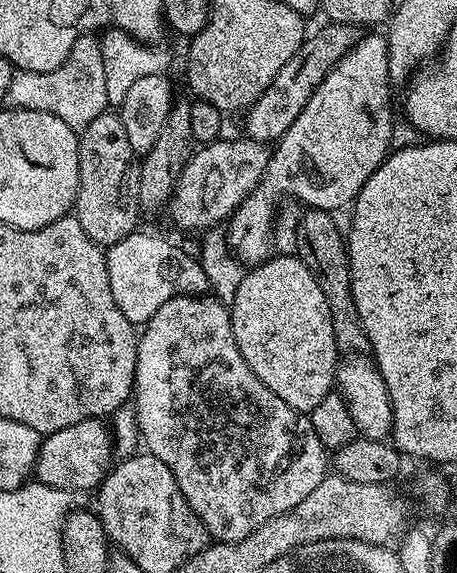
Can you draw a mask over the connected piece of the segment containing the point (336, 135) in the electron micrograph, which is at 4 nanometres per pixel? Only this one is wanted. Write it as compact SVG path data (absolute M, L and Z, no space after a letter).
M363 36L314 89L296 123L273 146L262 182L229 218L228 249L243 266L260 265L271 256L272 230L276 225L274 204L281 197L295 197L312 209L339 211L358 196L392 149L390 88L385 36Z

